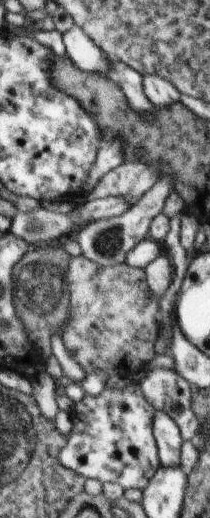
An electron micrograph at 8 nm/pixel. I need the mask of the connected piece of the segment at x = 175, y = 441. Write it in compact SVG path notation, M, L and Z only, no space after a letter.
M159 410L154 413L153 426L161 466L179 467L184 441L180 428L168 414Z

